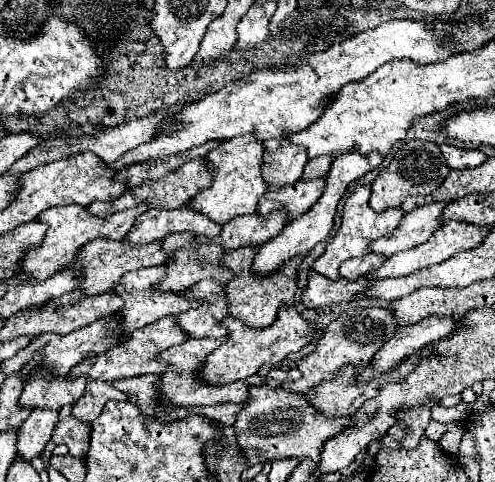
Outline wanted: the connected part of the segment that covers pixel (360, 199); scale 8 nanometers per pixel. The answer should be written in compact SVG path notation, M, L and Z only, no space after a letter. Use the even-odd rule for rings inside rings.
M356 186L356 190L352 192L352 196L346 200L344 204L344 214L342 214L342 226L338 230L338 234L328 242L326 246L326 252L324 256L320 256L314 264L314 270L324 274L326 278L332 278L332 280L338 280L340 274L338 274L338 268L342 262L350 260L350 258L358 258L358 256L366 256L370 254L370 244L372 240L378 240L386 234L390 234L402 220L404 212L402 210L396 210L396 208L390 208L390 210L384 210L384 212L374 212L370 206L368 206L368 198L370 198L370 188L368 186Z

